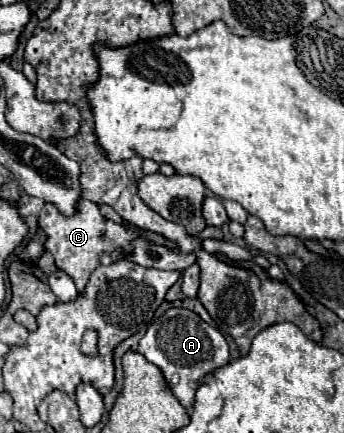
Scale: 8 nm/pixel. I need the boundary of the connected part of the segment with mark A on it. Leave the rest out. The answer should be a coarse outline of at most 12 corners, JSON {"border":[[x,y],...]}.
{"border":[[169,308],[137,346],[191,408],[201,376],[229,362],[223,334]]}

